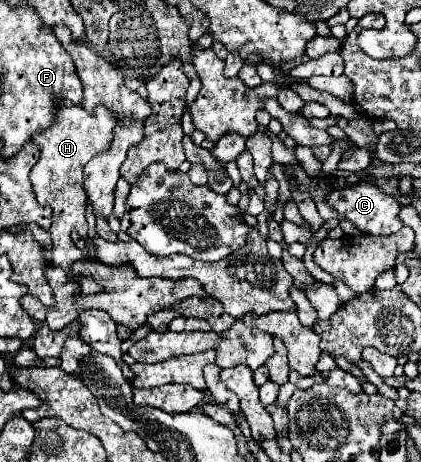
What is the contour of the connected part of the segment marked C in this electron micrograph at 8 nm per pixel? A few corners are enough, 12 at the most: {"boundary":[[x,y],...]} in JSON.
{"boundary":[[373,182],[333,190],[327,202],[365,234],[403,228],[399,204]]}

